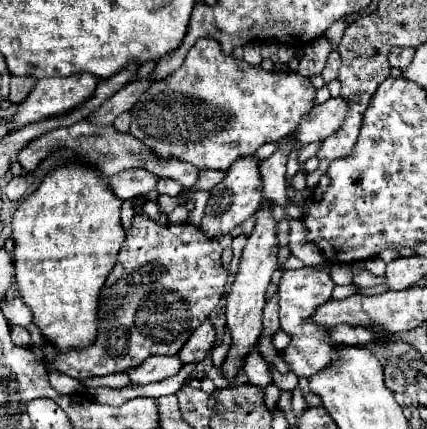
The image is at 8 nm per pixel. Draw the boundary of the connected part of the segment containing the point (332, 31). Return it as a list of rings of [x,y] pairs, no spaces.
[[[342,20],[335,21],[326,31],[325,36],[328,38],[333,50],[337,50],[345,28],[349,23]]]

